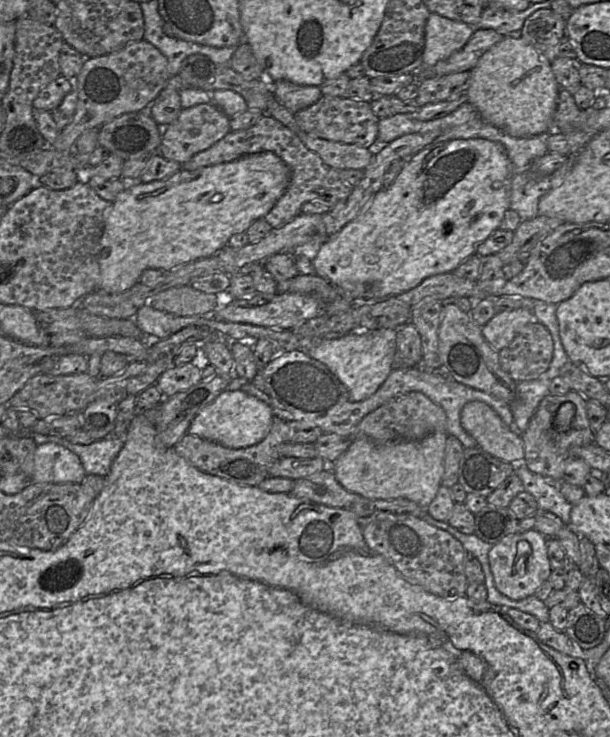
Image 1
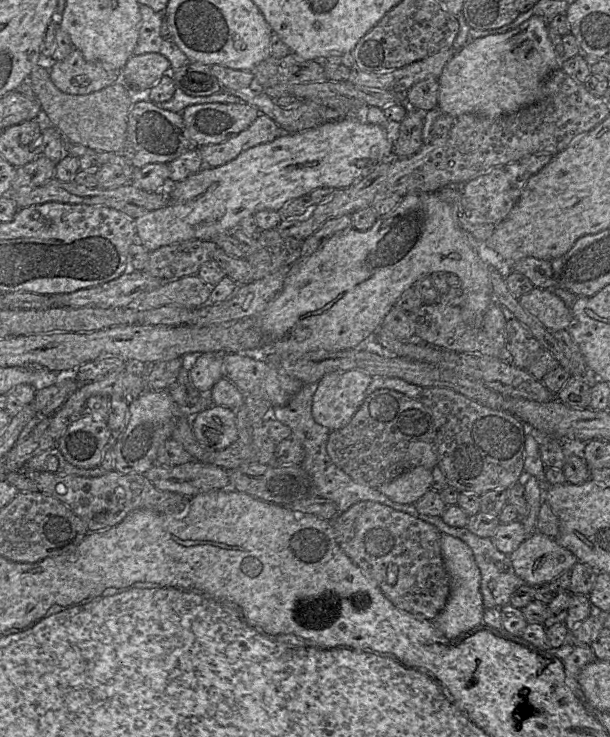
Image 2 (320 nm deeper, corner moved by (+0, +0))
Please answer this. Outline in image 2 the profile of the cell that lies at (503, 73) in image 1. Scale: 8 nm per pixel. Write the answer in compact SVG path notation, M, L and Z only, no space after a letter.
M533 16L505 33L488 35L469 41L455 53L439 77L438 106L451 116L476 114L489 118L515 113L541 99L541 90L548 76L561 67L561 61L549 38L548 21Z

